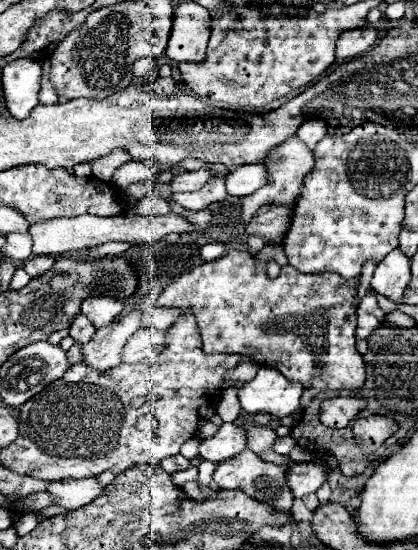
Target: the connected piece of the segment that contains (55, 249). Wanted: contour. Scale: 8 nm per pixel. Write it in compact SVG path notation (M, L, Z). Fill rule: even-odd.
M174 212L166 216L110 216L110 218L96 218L90 214L76 216L76 218L56 218L56 220L44 220L40 224L30 226L30 236L34 240L34 254L38 256L60 256L64 252L76 252L76 250L88 250L92 246L104 244L104 242L158 242L170 232L194 232L196 226L186 220L184 216L178 216Z

